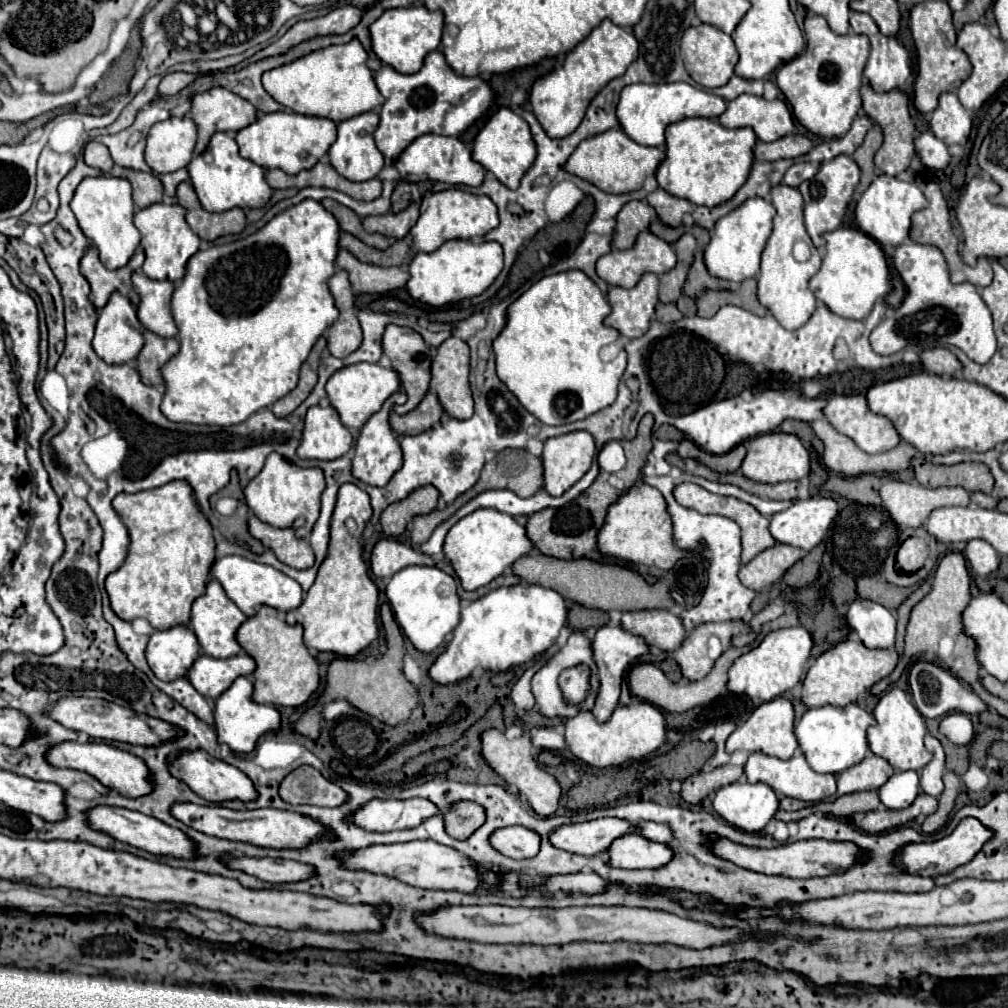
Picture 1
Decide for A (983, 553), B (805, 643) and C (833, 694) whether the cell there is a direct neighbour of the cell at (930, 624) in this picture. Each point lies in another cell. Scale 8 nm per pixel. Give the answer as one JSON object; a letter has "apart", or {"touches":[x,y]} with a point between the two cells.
{"A":{"touches":[967,565]},"B":"apart","C":{"touches":[886,676]}}

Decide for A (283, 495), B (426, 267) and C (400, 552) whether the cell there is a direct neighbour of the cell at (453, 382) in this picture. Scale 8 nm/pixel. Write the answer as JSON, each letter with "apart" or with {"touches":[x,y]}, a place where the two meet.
{"A":"apart","B":"apart","C":"apart"}

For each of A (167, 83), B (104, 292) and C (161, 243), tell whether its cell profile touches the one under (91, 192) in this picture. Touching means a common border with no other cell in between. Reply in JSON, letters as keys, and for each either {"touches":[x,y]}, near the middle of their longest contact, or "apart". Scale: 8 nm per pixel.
{"A":"apart","B":{"touches":[101,258]},"C":{"touches":[136,228]}}

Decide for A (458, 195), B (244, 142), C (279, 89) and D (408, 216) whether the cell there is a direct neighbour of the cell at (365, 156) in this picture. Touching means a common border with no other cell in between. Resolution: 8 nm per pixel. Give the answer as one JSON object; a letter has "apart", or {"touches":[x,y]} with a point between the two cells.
{"A":"apart","B":{"touches":[334,140]},"C":{"touches":[356,114]},"D":"apart"}

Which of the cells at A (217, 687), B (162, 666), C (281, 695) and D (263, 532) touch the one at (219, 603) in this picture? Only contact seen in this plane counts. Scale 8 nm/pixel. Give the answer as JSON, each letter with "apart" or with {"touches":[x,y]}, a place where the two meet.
{"A":{"touches":[219,657]},"B":{"touches":[196,637]},"C":{"touches":[236,634]},"D":"apart"}

